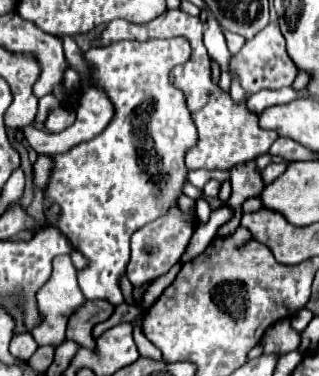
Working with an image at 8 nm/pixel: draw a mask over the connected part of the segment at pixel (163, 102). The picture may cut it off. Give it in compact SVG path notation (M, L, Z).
M172 37L172 39L148 39L148 41L116 41L116 43L110 43L110 45L102 45L102 47L92 47L86 51L86 61L92 67L92 82L98 83L100 87L106 89L108 97L112 99L114 103L114 117L112 117L112 123L92 141L86 141L86 143L80 143L78 147L70 149L68 153L64 155L56 155L54 157L54 169L52 169L52 179L50 179L50 185L46 189L46 197L44 197L44 205L48 203L58 203L60 209L62 209L62 215L58 219L58 229L68 237L68 241L72 243L72 247L76 251L80 251L86 259L88 259L88 265L84 269L78 271L78 283L80 283L80 289L84 293L86 299L104 299L112 305L120 305L124 303L124 297L122 297L122 291L120 291L120 279L126 275L126 265L130 261L130 235L134 231L138 231L140 227L148 225L150 219L158 219L162 215L166 215L174 205L178 205L178 197L182 195L182 187L184 183L188 181L188 169L184 165L184 157L186 153L192 149L192 145L196 145L198 141L198 133L196 133L196 125L194 125L194 119L186 107L186 99L184 99L184 93L180 89L176 89L172 83L170 83L170 71L172 67L176 67L178 63L186 63L192 55L192 47L188 43L188 39L184 37Z

